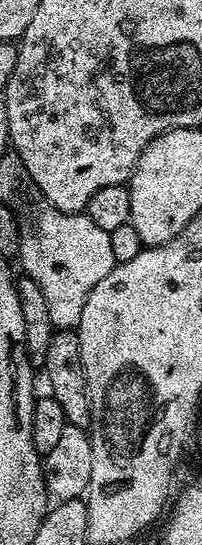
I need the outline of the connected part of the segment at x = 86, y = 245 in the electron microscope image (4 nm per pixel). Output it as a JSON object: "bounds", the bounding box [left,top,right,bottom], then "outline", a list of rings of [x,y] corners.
{"bounds":[21,205,115,329],"outline":[[[50,205],[44,208],[35,219],[35,232],[21,243],[21,259],[24,259],[23,267],[27,270],[24,272],[41,285],[45,305],[49,308],[49,321],[53,321],[55,328],[75,329],[81,321],[81,309],[85,309],[87,294],[97,281],[109,277],[115,268],[111,232],[93,225],[86,213],[70,215],[56,211]]]}

